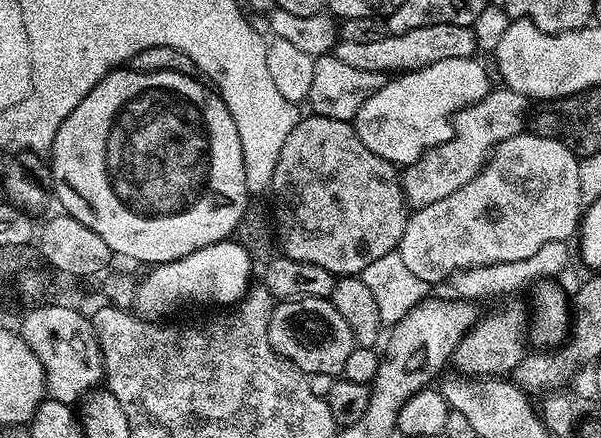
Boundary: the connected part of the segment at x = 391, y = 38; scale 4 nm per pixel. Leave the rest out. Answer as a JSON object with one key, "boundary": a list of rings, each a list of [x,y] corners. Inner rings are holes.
{"boundary":[[[439,23],[431,27],[415,27],[415,31],[406,33],[389,33],[375,43],[347,43],[338,40],[335,46],[335,55],[356,67],[359,71],[371,71],[386,75],[400,75],[409,70],[419,69],[425,65],[433,64],[437,60],[448,57],[472,57],[478,52],[477,37],[468,25],[452,25]]]}

